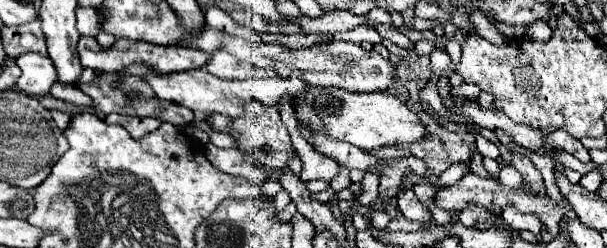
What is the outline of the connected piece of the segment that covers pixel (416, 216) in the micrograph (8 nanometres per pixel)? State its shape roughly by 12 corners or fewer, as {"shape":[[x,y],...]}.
{"shape":[[398,185],[398,209],[408,219],[430,221],[414,185]]}

